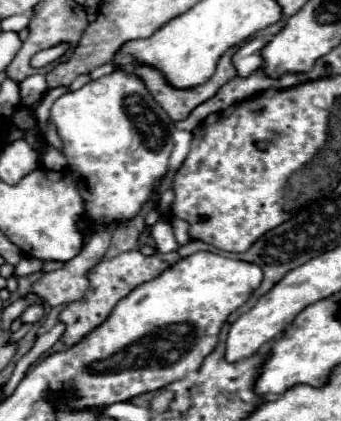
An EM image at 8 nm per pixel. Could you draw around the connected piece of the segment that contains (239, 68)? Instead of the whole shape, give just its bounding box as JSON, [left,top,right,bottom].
[231,39,265,77]

